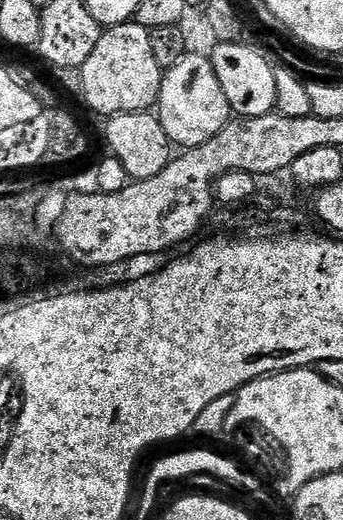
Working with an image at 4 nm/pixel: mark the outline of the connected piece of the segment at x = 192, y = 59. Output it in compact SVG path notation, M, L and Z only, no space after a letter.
M190 52L174 68L163 71L160 79L158 117L162 128L166 128L168 141L176 148L189 148L206 144L222 132L222 128L233 117L226 92L214 76L211 57L207 53Z

